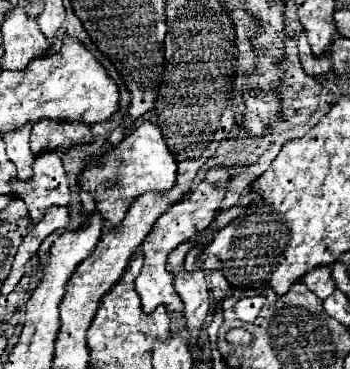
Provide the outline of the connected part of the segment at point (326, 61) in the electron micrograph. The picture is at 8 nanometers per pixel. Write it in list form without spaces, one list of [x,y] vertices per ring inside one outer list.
[[[306,32],[300,34],[298,38],[298,54],[300,54],[300,62],[302,62],[302,68],[310,74],[310,76],[320,76],[320,74],[326,74],[330,70],[330,58],[328,54],[320,54],[316,56],[310,46],[308,46],[308,40],[306,40]]]

